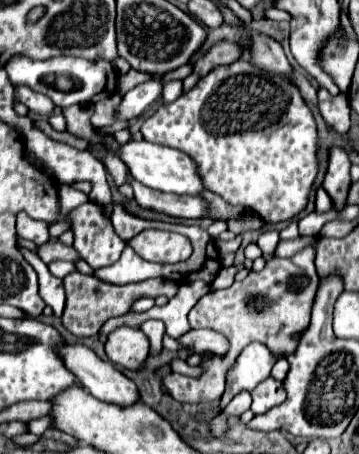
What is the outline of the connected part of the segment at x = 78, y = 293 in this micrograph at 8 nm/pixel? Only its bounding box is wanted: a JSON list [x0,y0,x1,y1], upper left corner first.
[62,270,178,338]

